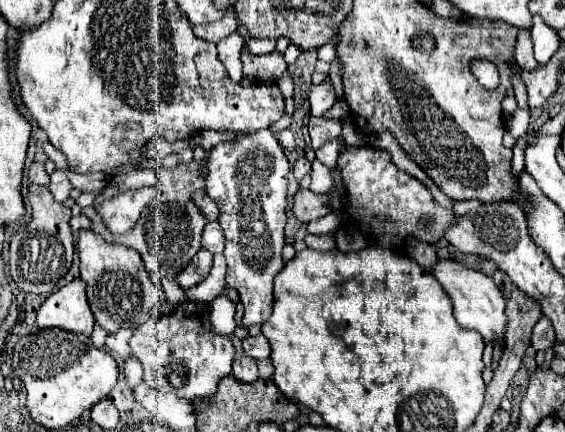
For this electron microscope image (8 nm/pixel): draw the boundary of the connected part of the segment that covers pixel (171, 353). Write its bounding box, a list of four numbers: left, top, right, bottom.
[130,302,234,400]

